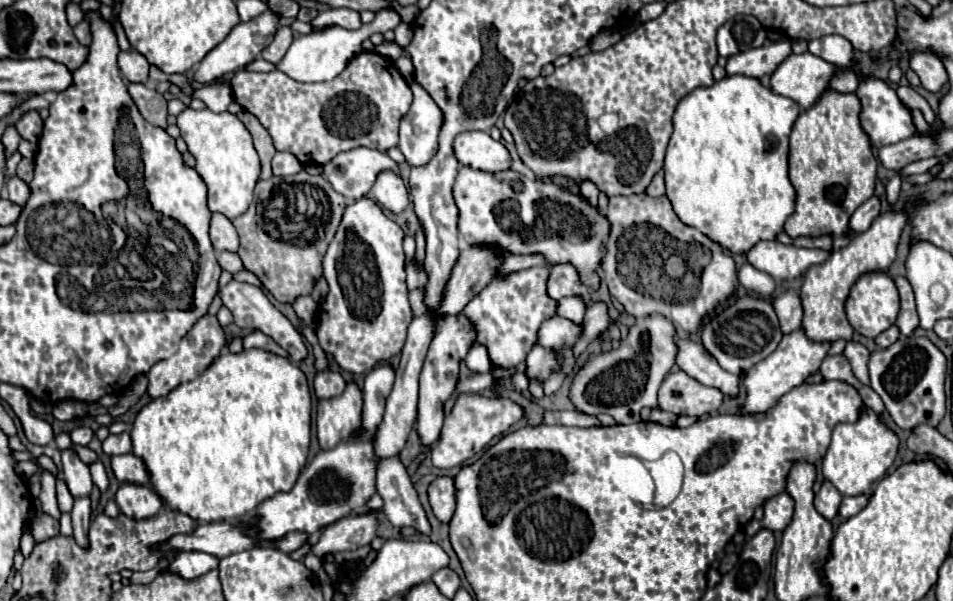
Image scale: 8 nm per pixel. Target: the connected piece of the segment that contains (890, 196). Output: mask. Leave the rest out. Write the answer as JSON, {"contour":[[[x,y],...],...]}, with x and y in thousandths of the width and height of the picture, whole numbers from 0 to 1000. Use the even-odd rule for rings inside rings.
{"contour":[[[938,295],[938,298],[932,301],[932,308],[930,308],[930,334],[932,334],[934,344],[940,341],[942,324],[944,324],[944,295]]]}

